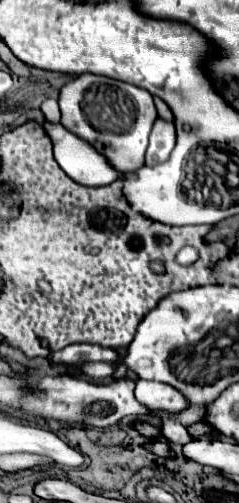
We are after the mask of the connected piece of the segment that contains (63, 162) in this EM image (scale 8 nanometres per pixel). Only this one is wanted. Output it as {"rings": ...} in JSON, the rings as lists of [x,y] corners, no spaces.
{"rings":[[[46,122],[44,124],[52,144],[54,144],[54,158],[60,164],[60,168],[78,184],[84,186],[104,186],[112,180],[118,178],[118,172],[114,170],[114,166],[106,160],[106,156],[102,156],[102,152],[98,152],[92,144],[88,144],[86,140],[82,140],[80,136],[74,136],[68,128],[62,128],[60,122]]]}

